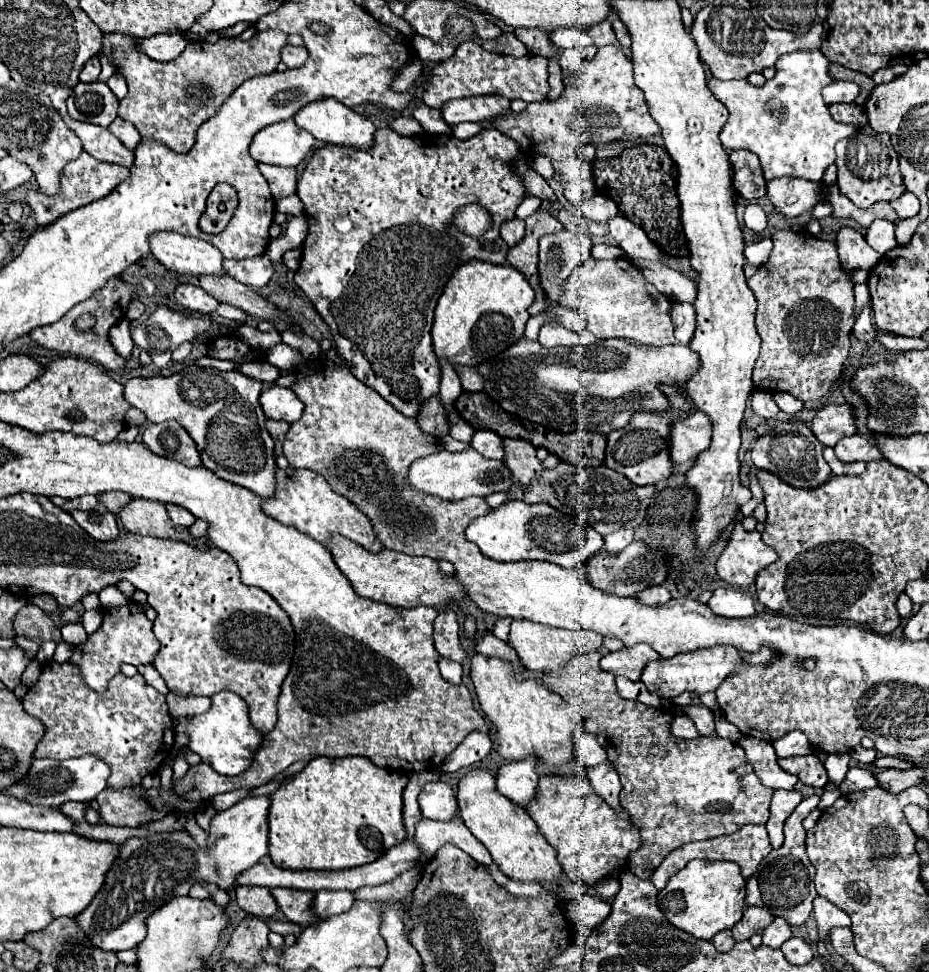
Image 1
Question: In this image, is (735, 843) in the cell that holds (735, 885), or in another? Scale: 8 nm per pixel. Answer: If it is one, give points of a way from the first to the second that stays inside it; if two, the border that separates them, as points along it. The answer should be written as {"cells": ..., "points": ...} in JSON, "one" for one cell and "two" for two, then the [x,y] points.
{"cells":"two","points":[[658,890],[665,888],[667,881],[675,873],[681,871],[687,863],[695,859],[707,861],[723,860],[738,863],[741,875],[746,880]]}

